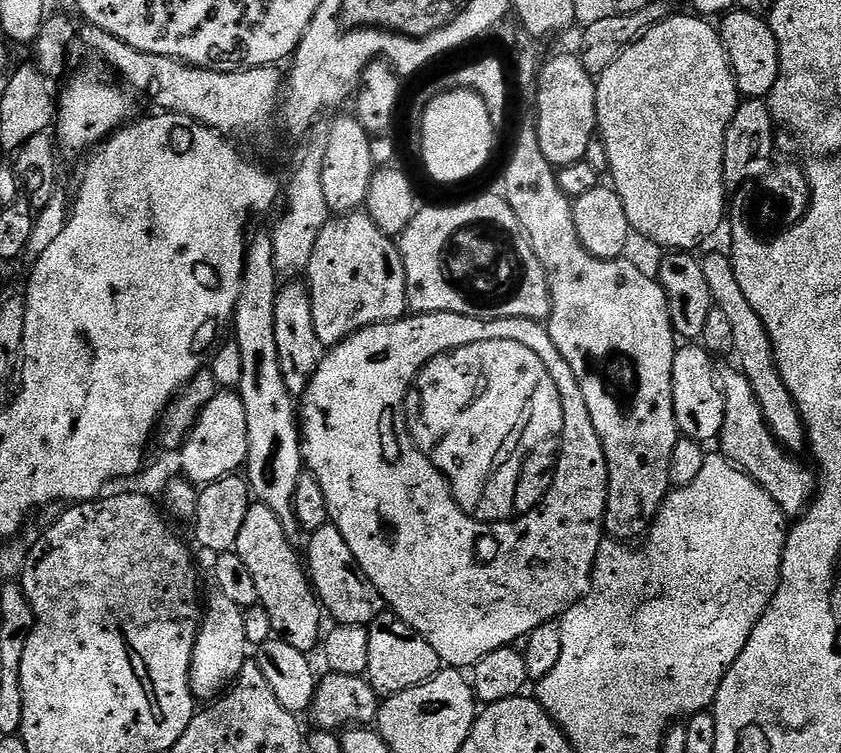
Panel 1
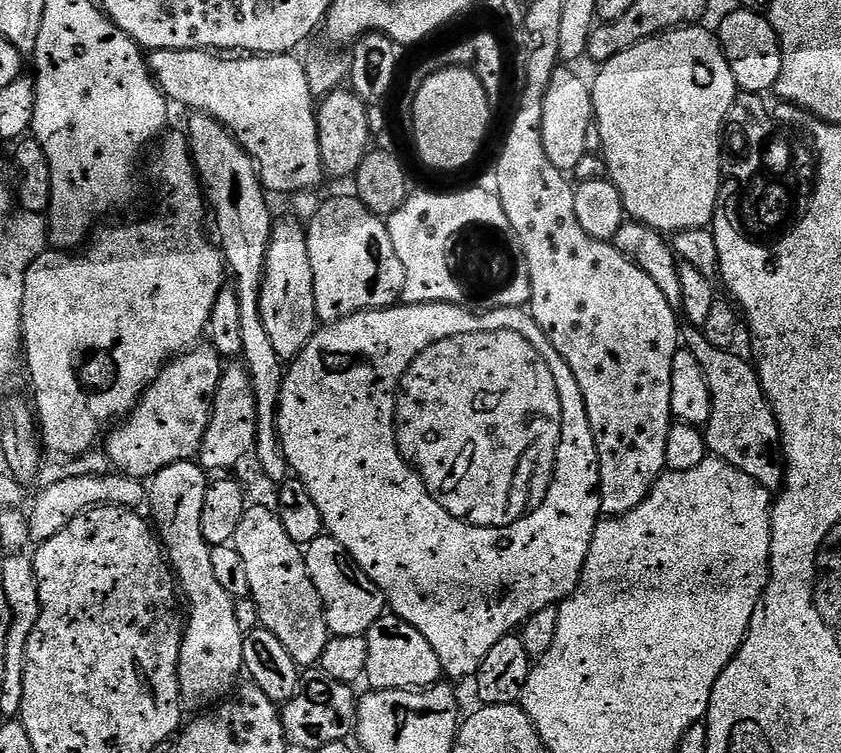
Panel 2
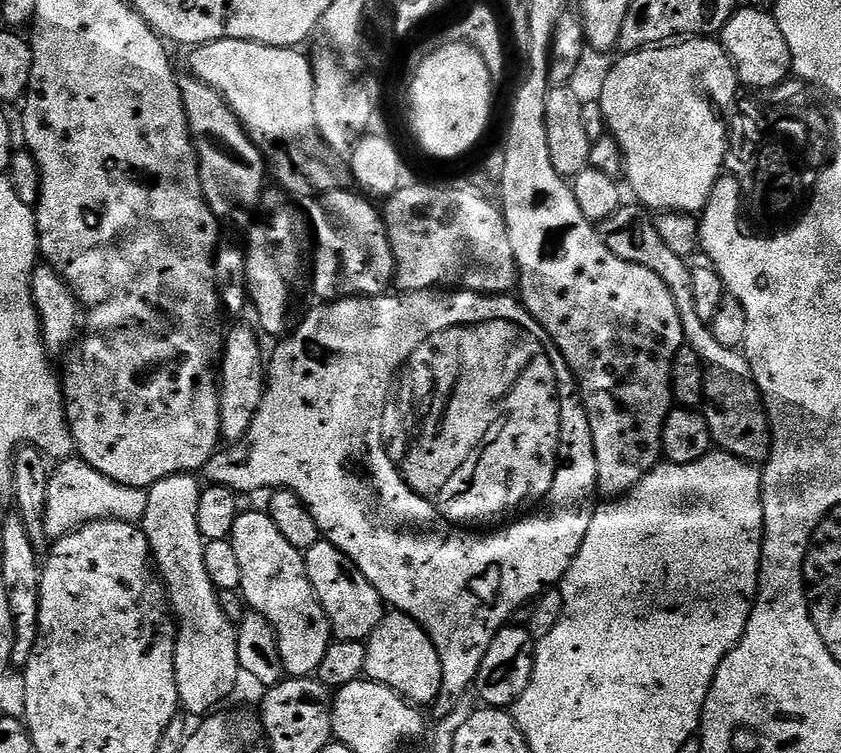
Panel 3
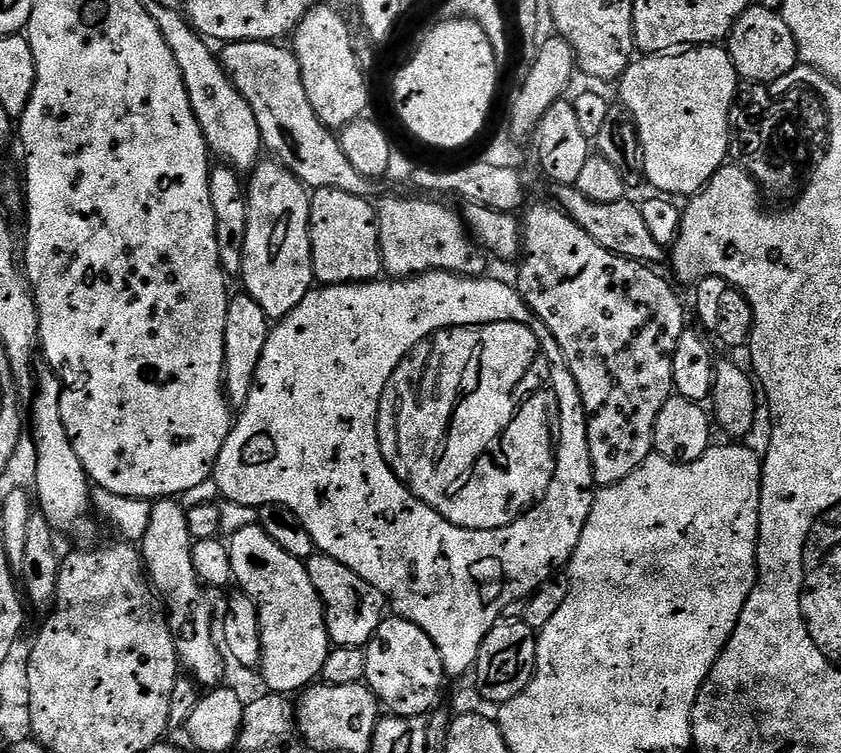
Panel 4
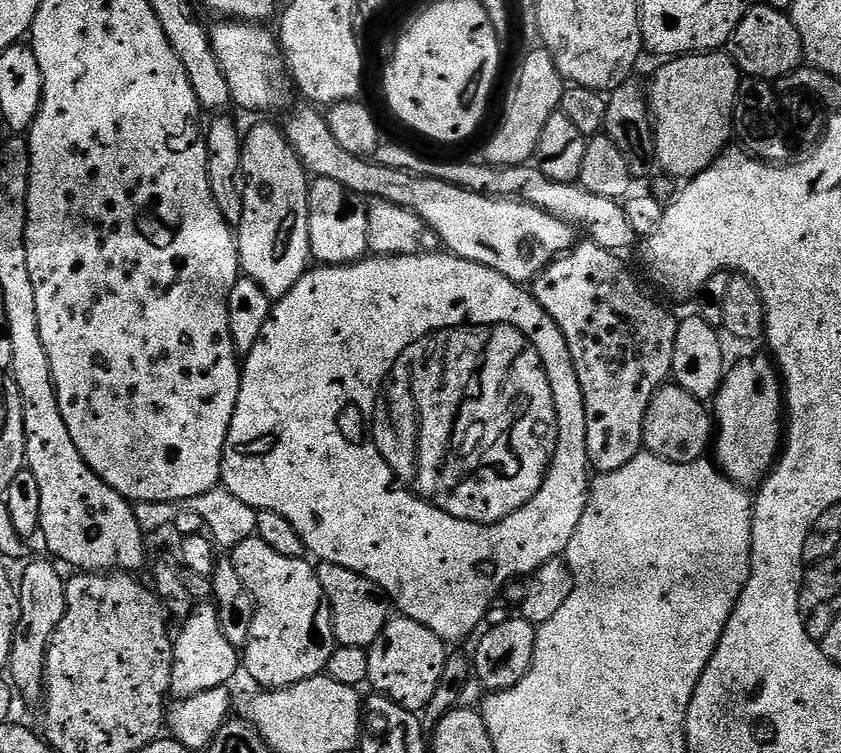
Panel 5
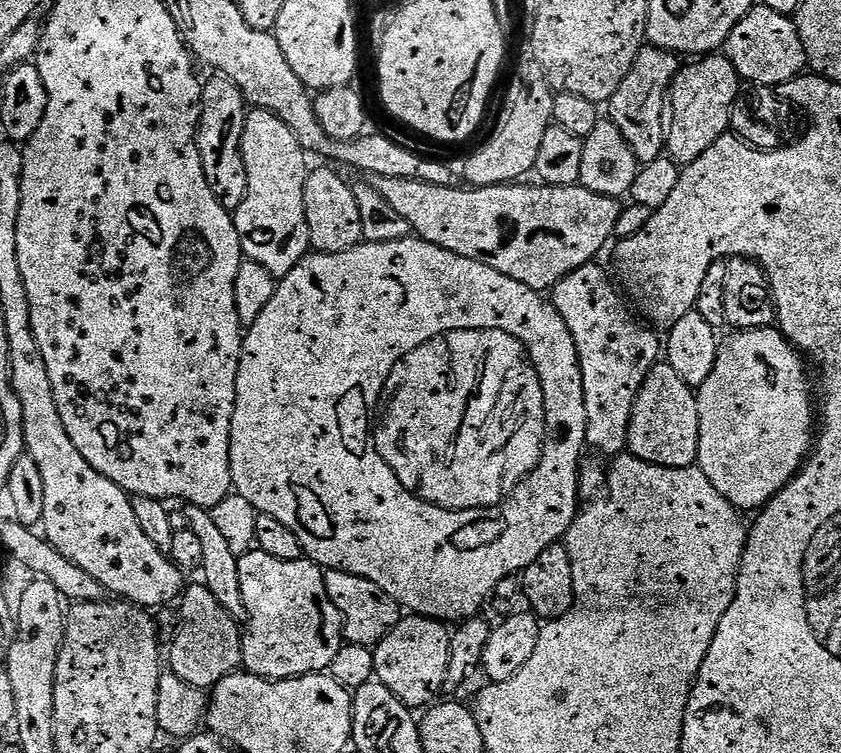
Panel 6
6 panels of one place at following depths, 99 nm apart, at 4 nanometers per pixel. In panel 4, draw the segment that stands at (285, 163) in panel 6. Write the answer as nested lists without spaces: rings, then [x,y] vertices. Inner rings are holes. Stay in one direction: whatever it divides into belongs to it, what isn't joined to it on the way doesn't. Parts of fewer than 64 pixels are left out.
[[[264,158],[252,169],[246,180],[248,194],[248,221],[246,222],[246,246],[244,247],[244,266],[242,269],[243,291],[262,310],[266,310],[269,321],[280,320],[314,287],[312,275],[312,243],[308,237],[308,223],[310,222],[309,189],[289,168],[272,158]]]

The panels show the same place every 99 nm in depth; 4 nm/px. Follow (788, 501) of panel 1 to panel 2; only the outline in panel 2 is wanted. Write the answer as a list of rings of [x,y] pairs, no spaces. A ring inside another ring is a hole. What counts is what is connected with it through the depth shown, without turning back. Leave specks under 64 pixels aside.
[[[685,327],[682,340],[687,351],[692,352],[694,358],[698,358],[710,386],[712,414],[703,429],[709,453],[715,459],[724,460],[730,466],[742,470],[742,474],[750,474],[754,482],[758,482],[769,492],[779,493],[784,487],[786,471],[780,427],[767,398],[764,397],[755,367],[749,361],[747,364],[742,357],[735,356],[735,351],[710,346],[699,327]]]

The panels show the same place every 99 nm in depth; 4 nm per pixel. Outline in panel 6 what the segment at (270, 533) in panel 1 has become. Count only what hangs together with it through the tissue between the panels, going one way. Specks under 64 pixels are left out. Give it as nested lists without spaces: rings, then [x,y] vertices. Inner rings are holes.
[[[253,550],[247,552],[245,556],[238,559],[238,582],[242,585],[242,602],[246,606],[246,627],[242,632],[244,642],[244,658],[243,667],[254,673],[256,676],[265,676],[268,680],[289,680],[295,676],[315,676],[324,674],[329,671],[334,662],[334,654],[338,654],[338,650],[345,643],[344,627],[342,626],[342,618],[338,614],[338,606],[334,606],[334,602],[330,602],[330,594],[326,594],[326,582],[324,581],[325,569],[319,564],[313,564],[311,560],[305,558],[303,560],[283,560],[282,558],[270,558],[270,554]]]

